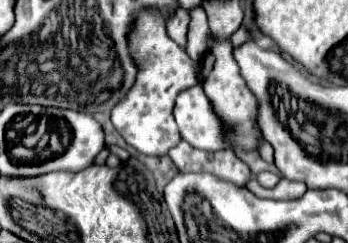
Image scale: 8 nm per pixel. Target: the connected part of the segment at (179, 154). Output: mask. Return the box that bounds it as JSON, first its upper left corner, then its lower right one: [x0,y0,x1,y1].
[170,143,252,187]

